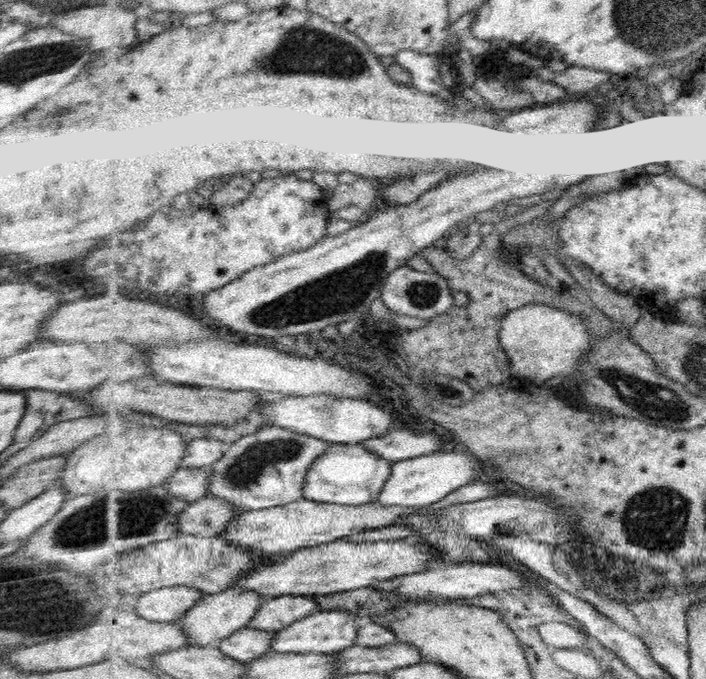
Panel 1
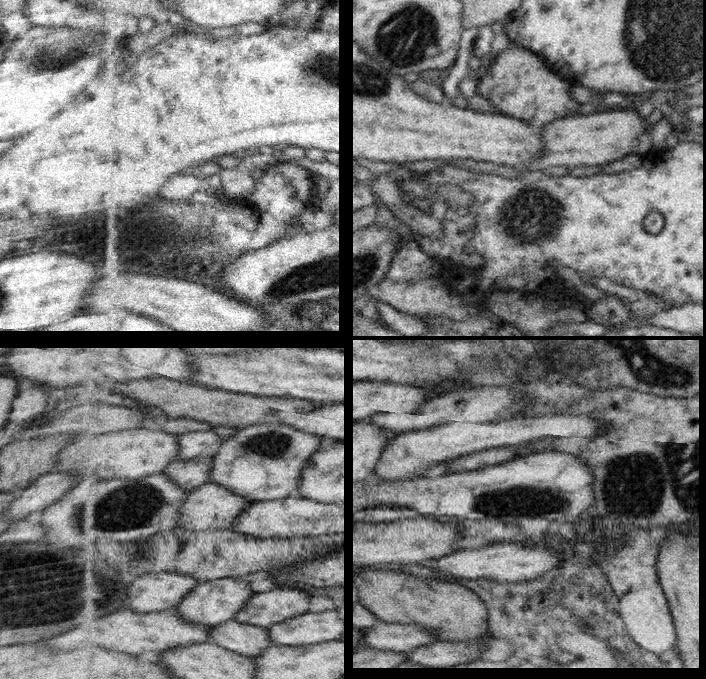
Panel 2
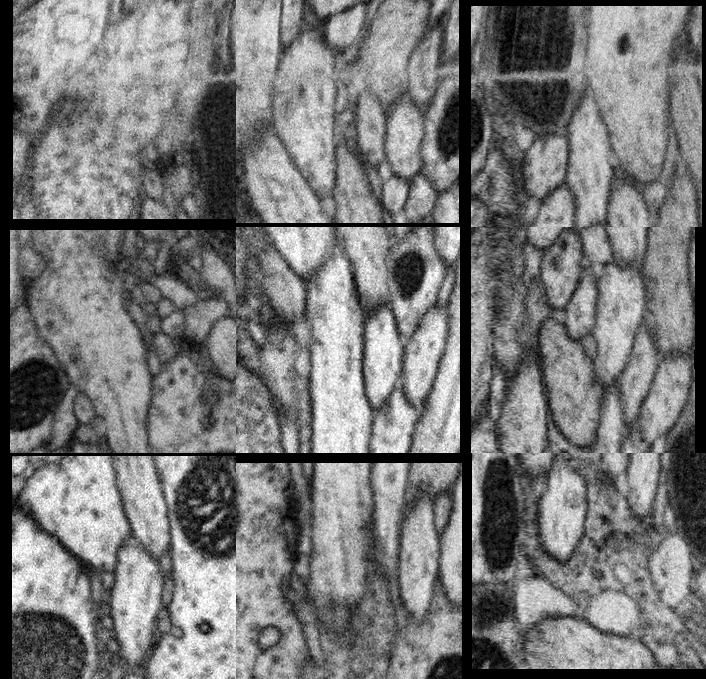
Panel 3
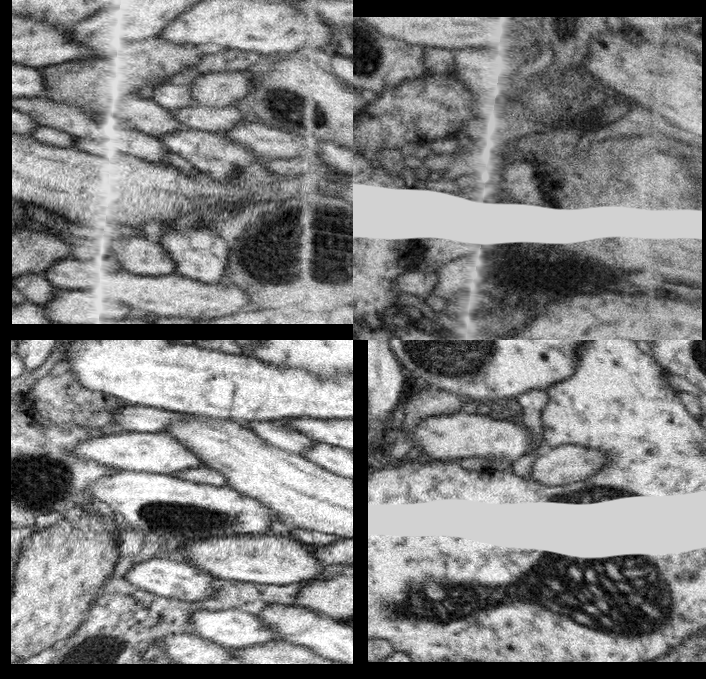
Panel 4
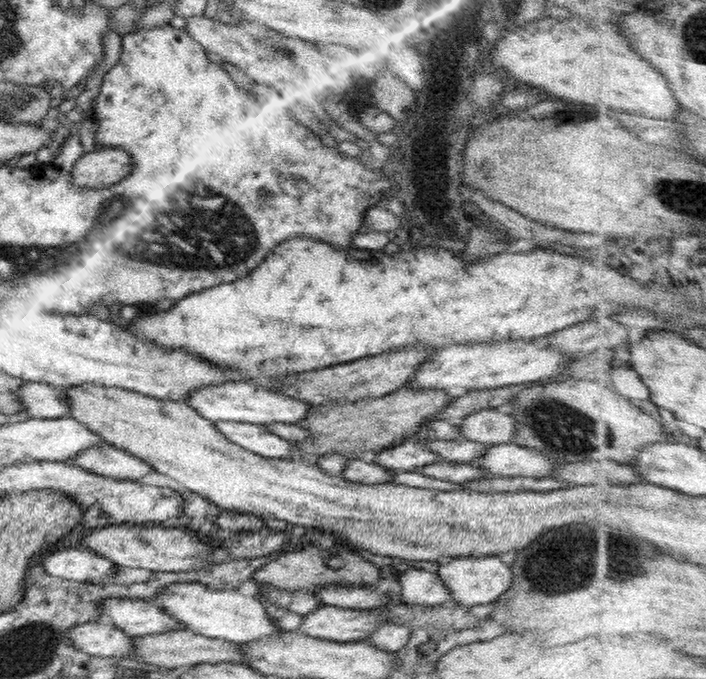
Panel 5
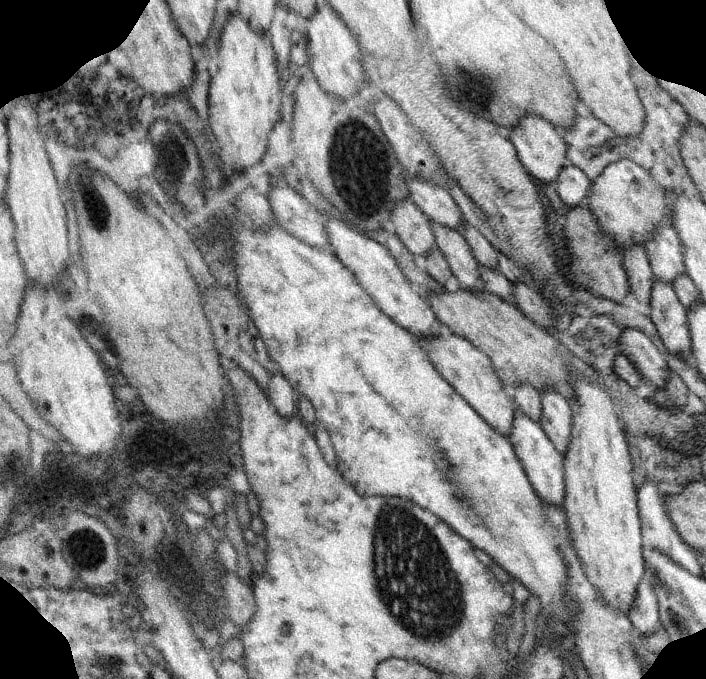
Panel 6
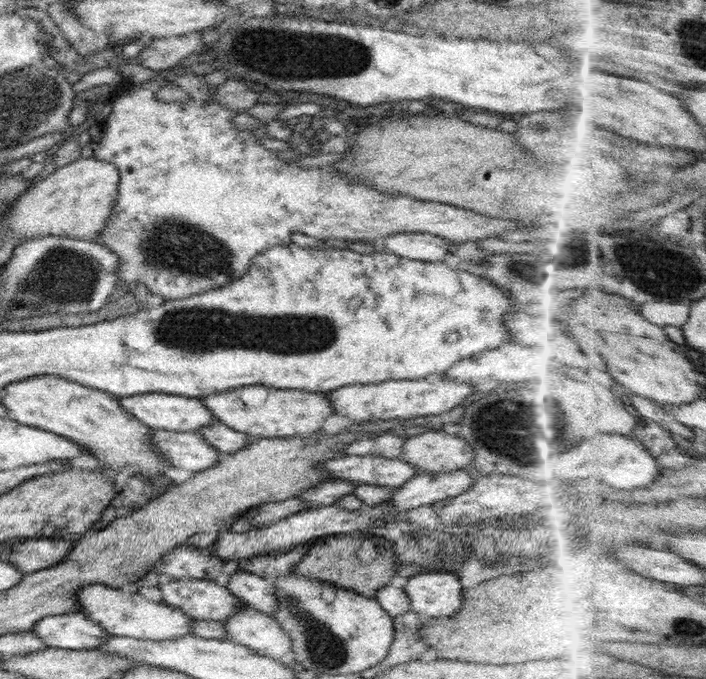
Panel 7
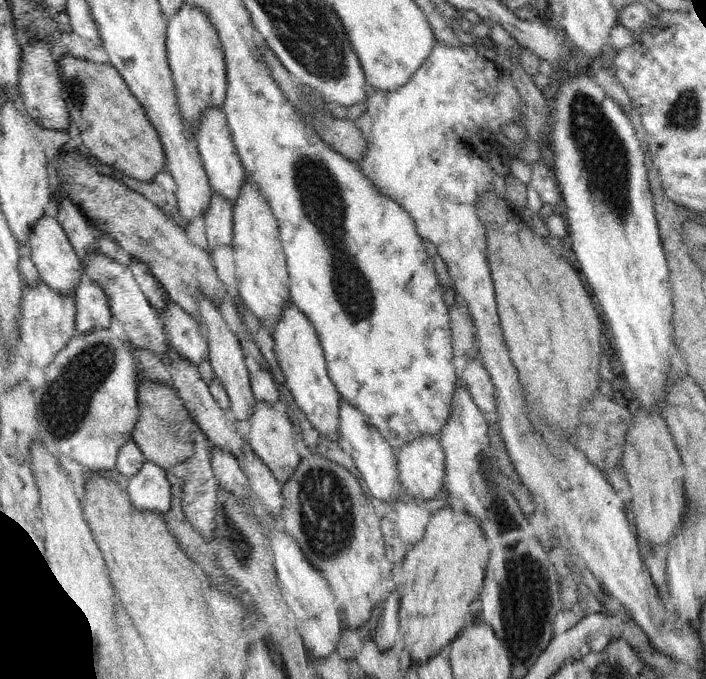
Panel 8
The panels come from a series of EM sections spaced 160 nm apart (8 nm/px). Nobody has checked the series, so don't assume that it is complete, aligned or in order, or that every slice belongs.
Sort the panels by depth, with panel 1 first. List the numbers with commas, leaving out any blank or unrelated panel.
1, 2, 3, 4, 5, 6, 7, 8

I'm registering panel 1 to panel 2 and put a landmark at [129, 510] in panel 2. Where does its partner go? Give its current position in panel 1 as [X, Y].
[152, 516]

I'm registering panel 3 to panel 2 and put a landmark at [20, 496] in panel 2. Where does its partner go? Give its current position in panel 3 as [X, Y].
[438, 2]

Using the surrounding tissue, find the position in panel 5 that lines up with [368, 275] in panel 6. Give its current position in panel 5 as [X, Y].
[453, 369]

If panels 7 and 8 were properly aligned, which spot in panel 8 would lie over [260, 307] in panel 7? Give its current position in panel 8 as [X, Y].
[359, 238]

